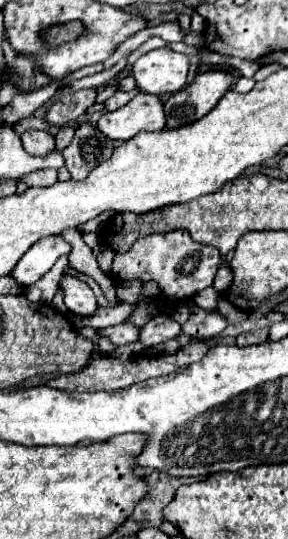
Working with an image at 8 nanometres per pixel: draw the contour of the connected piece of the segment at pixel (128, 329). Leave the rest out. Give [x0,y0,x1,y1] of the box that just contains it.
[98,322,140,346]

